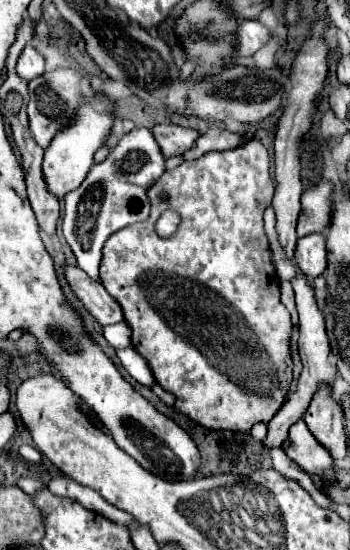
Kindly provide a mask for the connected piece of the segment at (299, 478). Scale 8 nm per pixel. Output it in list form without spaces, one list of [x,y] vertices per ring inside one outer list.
[[[281,448],[272,449],[270,454],[273,468],[275,470],[287,478],[296,480],[301,486],[303,486],[303,488],[312,494],[312,498],[316,498],[316,502],[320,502],[320,506],[328,508],[328,502],[326,502],[326,498],[324,498],[324,496],[322,496],[322,494],[316,490],[308,474],[298,465],[293,463]]]

